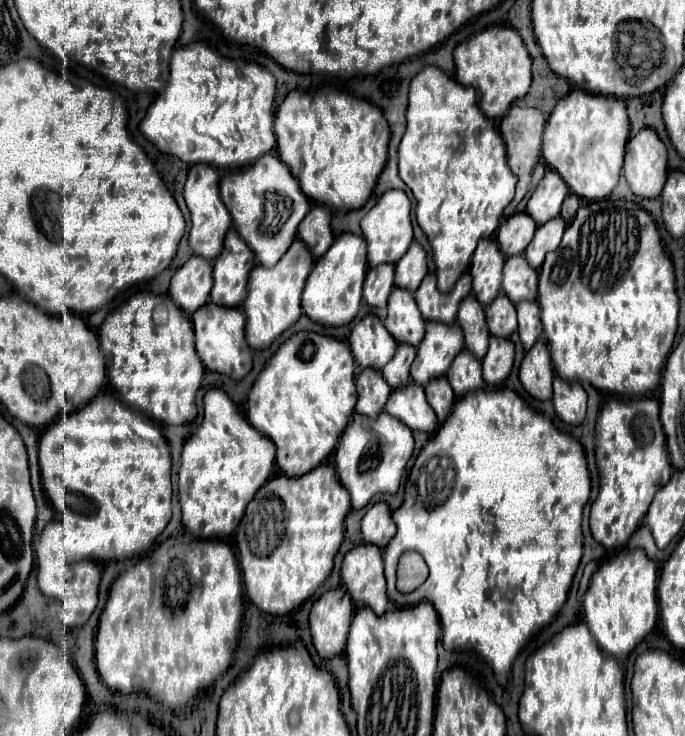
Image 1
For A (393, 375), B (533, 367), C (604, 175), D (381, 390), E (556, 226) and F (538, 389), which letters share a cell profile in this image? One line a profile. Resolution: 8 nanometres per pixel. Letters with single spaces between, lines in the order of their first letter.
A
B F
C
D
E

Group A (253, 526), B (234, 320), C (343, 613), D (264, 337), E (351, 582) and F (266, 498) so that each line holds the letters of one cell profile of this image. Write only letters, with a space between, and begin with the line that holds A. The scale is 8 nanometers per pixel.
A F
B
C
D
E

